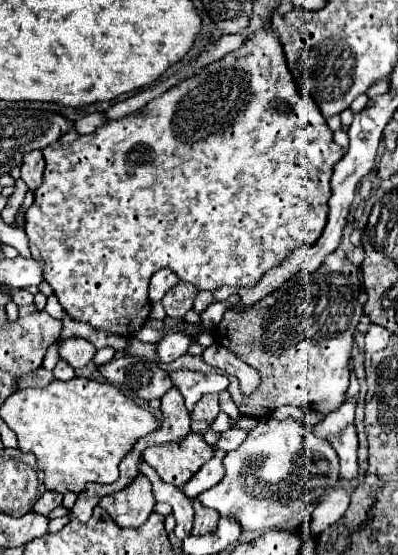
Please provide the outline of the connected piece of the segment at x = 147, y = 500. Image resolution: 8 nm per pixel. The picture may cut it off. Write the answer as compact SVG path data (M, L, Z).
M139 474L131 486L105 496L99 506L105 508L119 526L139 528L149 518L155 504L157 502L151 490L151 482L147 480L147 476Z

